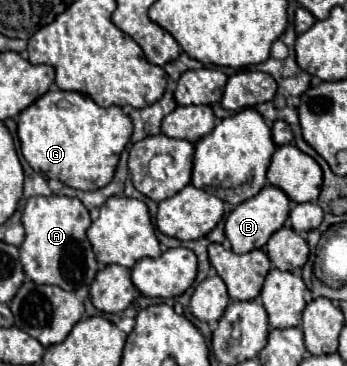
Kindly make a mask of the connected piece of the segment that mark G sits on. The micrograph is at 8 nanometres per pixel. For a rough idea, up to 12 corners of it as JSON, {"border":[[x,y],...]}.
{"border":[[48,90],[18,118],[32,170],[76,190],[112,180],[132,122]]}

